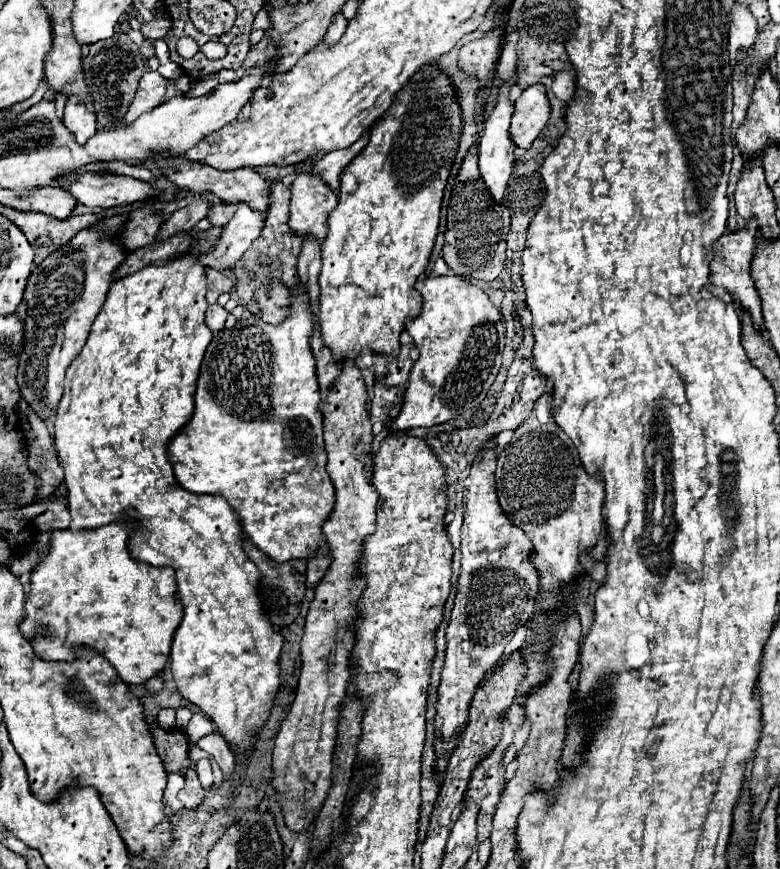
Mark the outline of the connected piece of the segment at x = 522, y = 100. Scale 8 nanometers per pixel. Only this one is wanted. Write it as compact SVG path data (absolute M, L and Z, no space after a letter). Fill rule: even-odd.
M533 84L515 100L515 114L511 120L511 138L517 148L527 150L531 142L547 128L551 118L551 104L543 84Z

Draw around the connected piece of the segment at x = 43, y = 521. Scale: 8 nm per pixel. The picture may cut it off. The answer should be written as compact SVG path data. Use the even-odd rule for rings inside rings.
M53 498L47 506L47 510L33 522L41 532L47 532L51 528L67 528L70 526L71 516L67 504L61 498Z

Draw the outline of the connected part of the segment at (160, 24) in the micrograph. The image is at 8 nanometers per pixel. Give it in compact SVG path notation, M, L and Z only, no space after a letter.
M157 14L149 24L141 24L139 30L143 32L145 38L155 40L155 38L165 38L171 32L171 28L173 28L171 18L165 14Z

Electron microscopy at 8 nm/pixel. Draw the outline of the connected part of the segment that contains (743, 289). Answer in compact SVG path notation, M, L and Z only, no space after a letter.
M747 224L747 228L737 228L737 230L727 230L717 242L715 242L715 260L711 264L711 282L713 286L723 286L727 292L731 292L739 304L741 310L745 310L751 320L755 330L763 330L763 316L761 316L761 298L757 294L755 282L751 278L751 260L755 254L755 234L757 228L755 224Z

